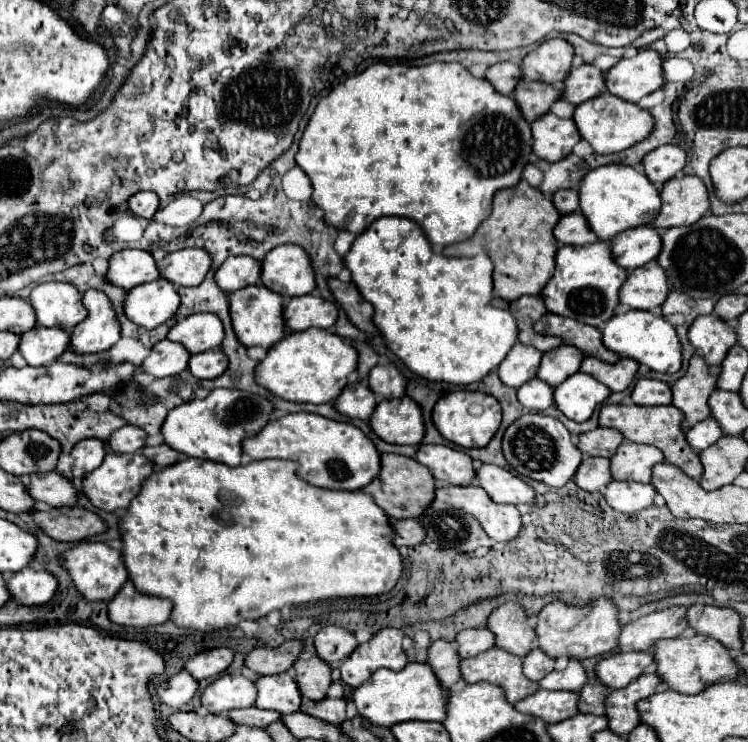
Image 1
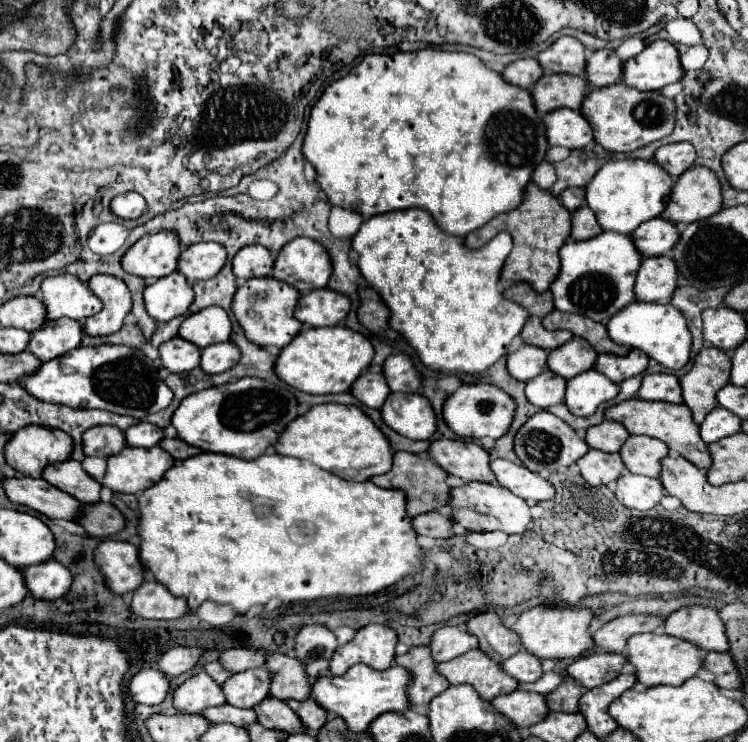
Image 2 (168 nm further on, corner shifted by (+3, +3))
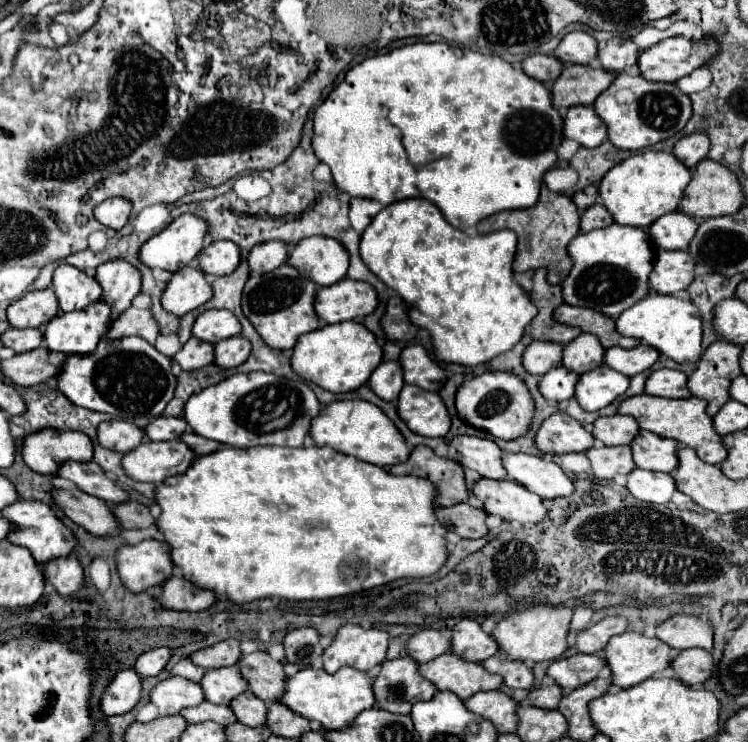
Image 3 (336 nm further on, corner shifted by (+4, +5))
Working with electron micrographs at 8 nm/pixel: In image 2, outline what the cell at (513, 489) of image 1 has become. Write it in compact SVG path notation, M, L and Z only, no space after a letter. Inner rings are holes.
M496 458L490 462L490 468L496 476L496 482L502 488L508 488L516 496L523 498L529 506L534 506L540 500L554 498L554 488L548 480L540 478L538 474L530 472L524 466L518 466L514 462Z

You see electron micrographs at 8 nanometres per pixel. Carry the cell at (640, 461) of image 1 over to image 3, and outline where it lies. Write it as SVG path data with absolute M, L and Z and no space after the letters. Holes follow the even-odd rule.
M641 430L633 442L633 460L639 468L645 470L661 470L661 472L671 472L677 468L677 448L679 442L671 438L657 436L653 432Z

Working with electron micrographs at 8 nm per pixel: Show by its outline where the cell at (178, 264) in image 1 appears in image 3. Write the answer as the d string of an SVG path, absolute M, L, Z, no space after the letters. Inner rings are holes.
M213 242L199 254L199 266L207 274L225 276L231 274L241 262L241 248L235 242Z

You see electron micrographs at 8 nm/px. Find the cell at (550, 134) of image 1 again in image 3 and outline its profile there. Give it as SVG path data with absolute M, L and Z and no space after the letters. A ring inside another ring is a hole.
M571 106L565 114L563 134L585 148L595 148L607 140L607 126L593 106Z

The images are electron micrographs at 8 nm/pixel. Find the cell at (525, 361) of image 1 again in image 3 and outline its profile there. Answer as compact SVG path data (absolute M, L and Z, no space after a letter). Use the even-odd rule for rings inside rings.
M533 340L523 354L523 366L527 368L527 372L543 376L551 368L561 366L561 358L563 358L563 344Z

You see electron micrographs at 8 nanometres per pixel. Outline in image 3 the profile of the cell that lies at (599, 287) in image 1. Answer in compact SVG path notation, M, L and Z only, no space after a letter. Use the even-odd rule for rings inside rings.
M611 224L607 228L579 234L569 244L573 270L565 278L563 298L569 306L585 306L617 318L623 310L649 294L647 280L651 274L655 250L643 228Z

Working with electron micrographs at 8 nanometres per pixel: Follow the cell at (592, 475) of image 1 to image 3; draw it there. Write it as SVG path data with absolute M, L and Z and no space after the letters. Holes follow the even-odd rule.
M593 446L587 452L587 458L593 466L593 476L597 480L611 480L617 474L629 474L635 468L629 446Z

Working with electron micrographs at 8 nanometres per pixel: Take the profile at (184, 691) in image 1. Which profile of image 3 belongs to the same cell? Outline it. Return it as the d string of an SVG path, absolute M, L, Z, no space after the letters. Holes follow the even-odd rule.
M121 670L105 688L99 710L105 718L129 712L141 698L141 676L135 670Z

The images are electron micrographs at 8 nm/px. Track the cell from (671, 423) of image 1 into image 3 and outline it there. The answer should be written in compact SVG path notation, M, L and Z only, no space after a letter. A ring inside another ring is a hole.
M641 394L641 396L625 398L619 406L619 414L629 414L629 416L637 418L641 430L661 434L663 438L679 440L683 446L697 450L697 456L703 462L721 464L727 458L727 450L723 446L721 436L713 428L713 418L705 412L705 408L707 408L707 402L703 402L701 398L695 398L695 396L691 396L687 400L669 400L669 398Z

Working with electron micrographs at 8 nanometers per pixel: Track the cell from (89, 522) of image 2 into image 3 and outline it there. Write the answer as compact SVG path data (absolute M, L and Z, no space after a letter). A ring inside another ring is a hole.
M123 502L123 504L115 504L111 506L115 516L119 518L123 530L129 528L149 528L151 524L155 524L155 518L149 514L149 508L145 504L139 502Z

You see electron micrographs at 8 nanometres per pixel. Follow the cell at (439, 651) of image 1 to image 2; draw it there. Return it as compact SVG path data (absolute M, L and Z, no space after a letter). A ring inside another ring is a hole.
M416 646L408 654L398 656L394 662L408 668L414 676L414 682L408 688L412 706L428 704L434 696L442 694L450 686L448 680L436 672L436 660L432 660L428 646Z

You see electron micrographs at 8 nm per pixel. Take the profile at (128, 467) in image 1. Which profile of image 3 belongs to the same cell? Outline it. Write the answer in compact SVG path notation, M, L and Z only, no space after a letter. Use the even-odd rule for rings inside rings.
M179 440L145 442L123 456L123 468L137 482L161 484L165 478L183 474L197 454Z

